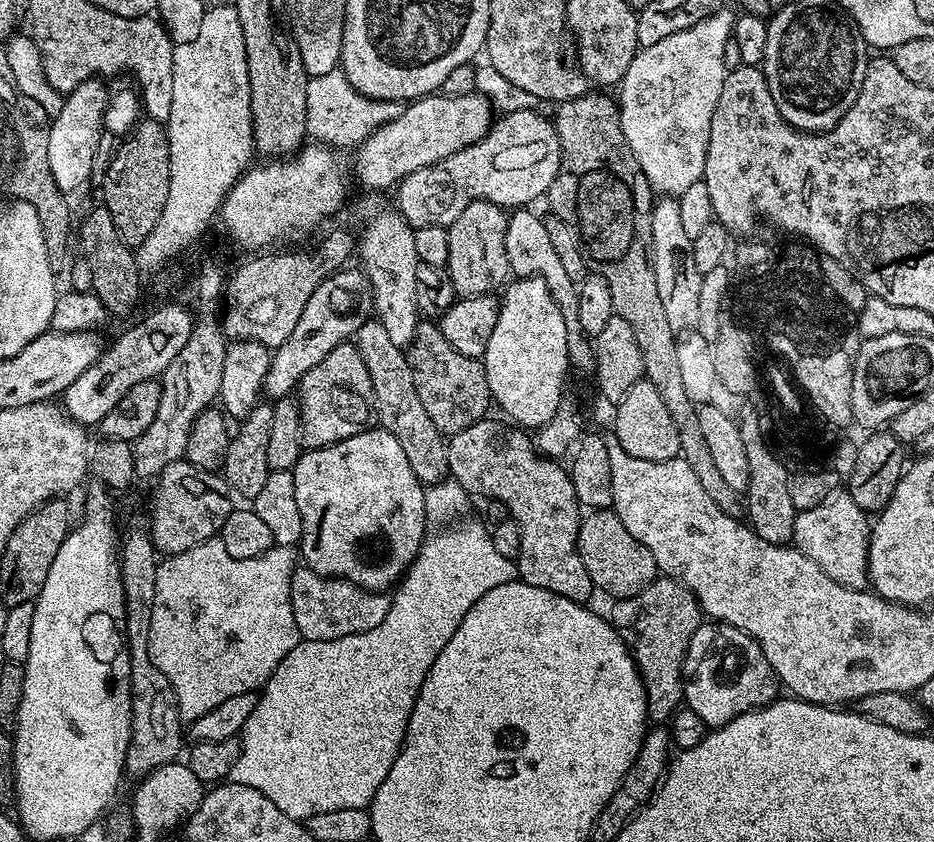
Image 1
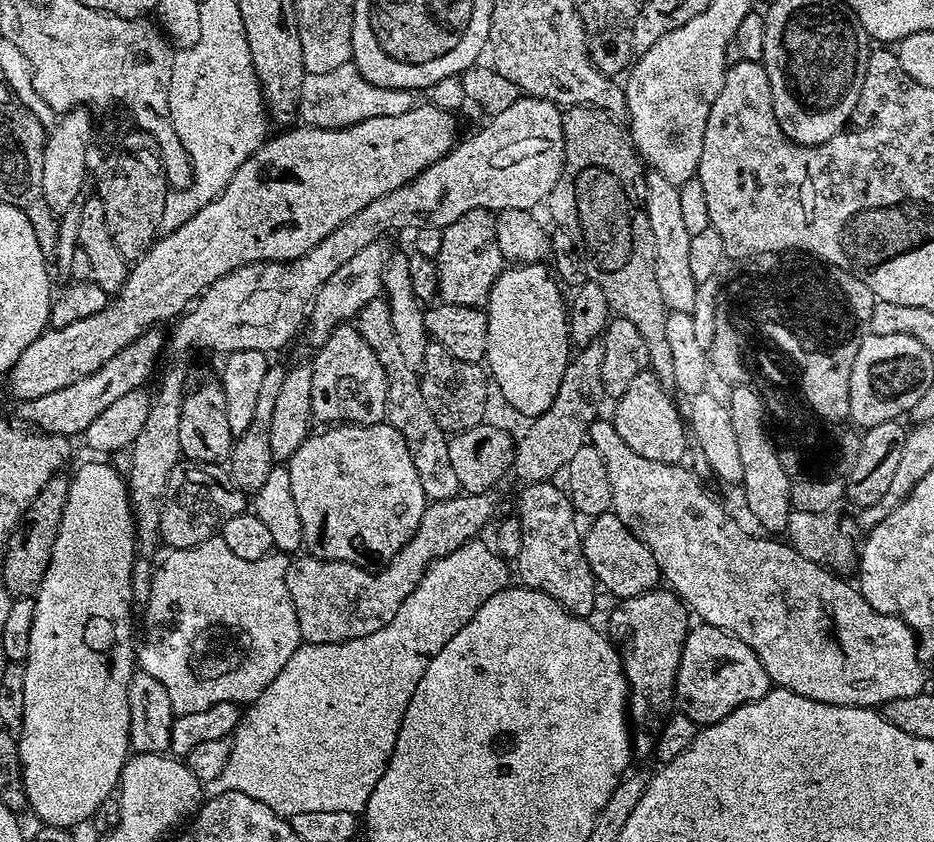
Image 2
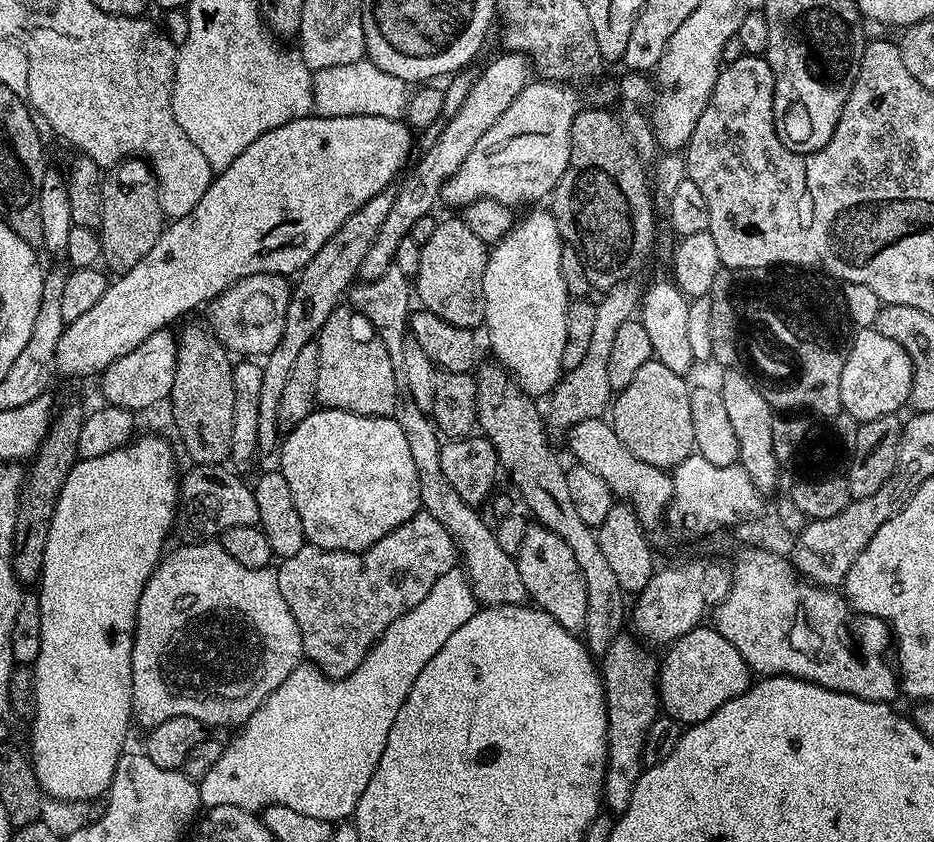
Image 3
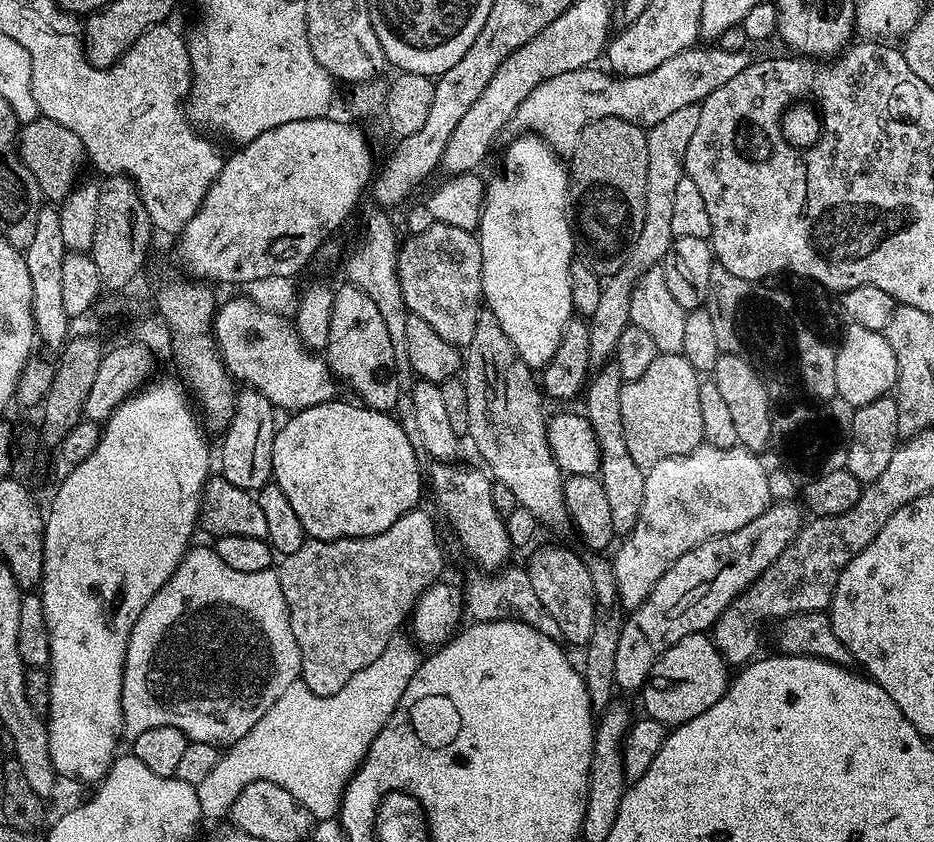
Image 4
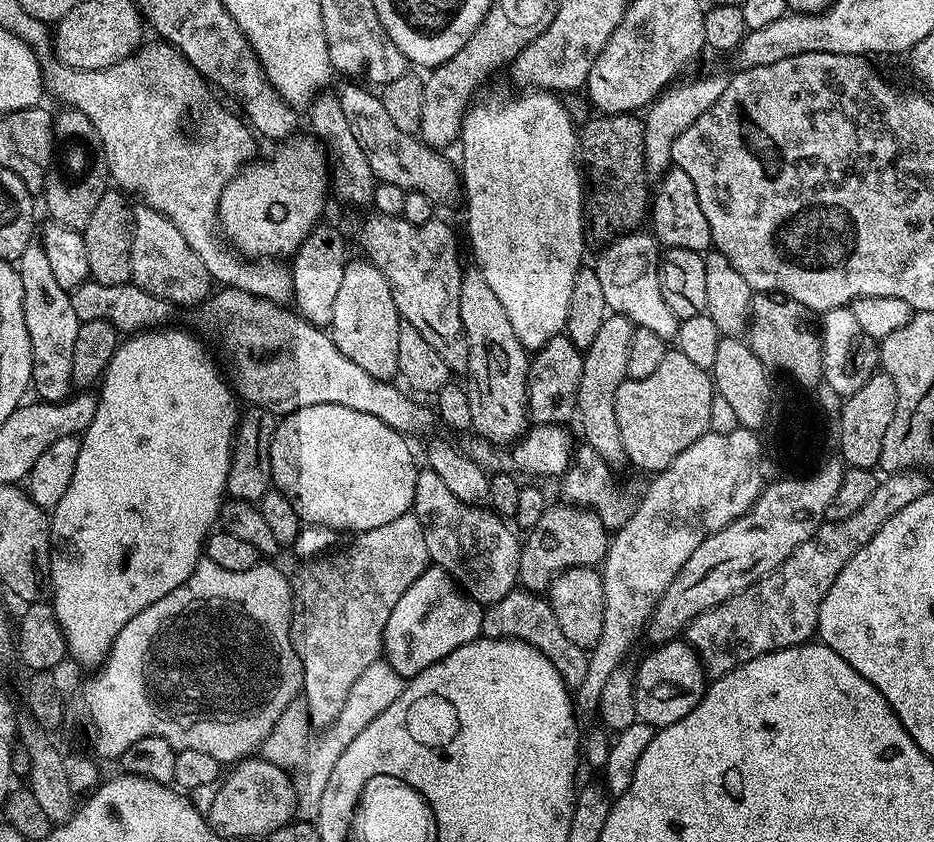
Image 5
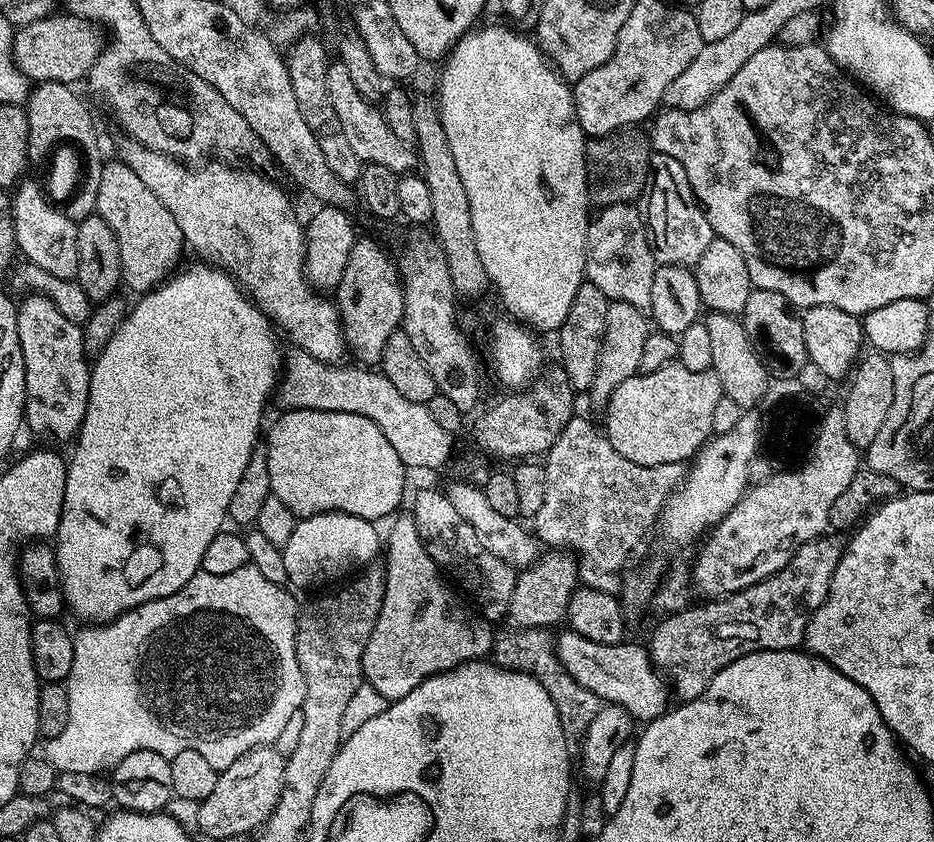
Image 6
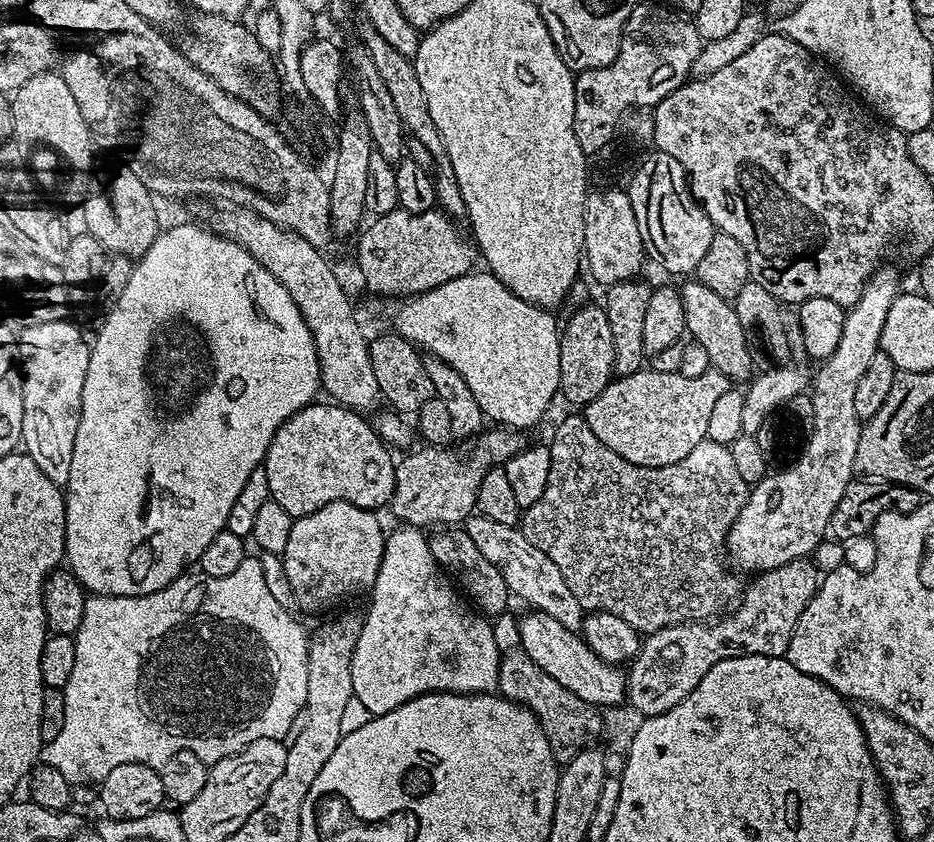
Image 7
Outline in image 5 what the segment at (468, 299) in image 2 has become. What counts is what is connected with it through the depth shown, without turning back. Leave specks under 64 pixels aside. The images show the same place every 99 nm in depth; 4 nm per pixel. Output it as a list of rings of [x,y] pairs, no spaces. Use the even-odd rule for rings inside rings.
[[[371,214],[364,220],[360,228],[360,244],[364,247],[363,255],[371,260],[378,270],[390,282],[390,294],[394,294],[394,306],[400,312],[401,321],[414,330],[418,330],[438,350],[442,362],[446,362],[449,373],[467,373],[468,370],[468,339],[464,336],[464,327],[460,317],[460,295],[462,294],[462,278],[466,271],[465,265],[460,265],[460,244],[448,224],[443,224],[440,218],[430,222],[415,224],[406,222],[403,216],[382,216]]]

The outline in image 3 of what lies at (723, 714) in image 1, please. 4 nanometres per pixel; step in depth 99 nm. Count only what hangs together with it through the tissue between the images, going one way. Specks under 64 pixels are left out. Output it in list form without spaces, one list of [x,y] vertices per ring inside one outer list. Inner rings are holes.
[[[701,626],[673,640],[658,664],[660,707],[682,726],[710,718],[730,698],[738,698],[753,683],[754,676],[738,650],[715,627]]]

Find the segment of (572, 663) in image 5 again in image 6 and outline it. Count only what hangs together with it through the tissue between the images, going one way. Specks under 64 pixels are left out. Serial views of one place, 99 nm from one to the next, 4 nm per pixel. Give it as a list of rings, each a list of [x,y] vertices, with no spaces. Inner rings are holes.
[[[508,627],[508,630],[500,629],[494,636],[494,660],[501,668],[516,672],[530,672],[536,679],[542,682],[551,696],[558,710],[559,720],[564,723],[564,731],[569,737],[583,737],[584,732],[594,722],[594,714],[603,708],[604,702],[600,696],[591,694],[582,687],[579,682],[565,669],[560,660],[555,641],[548,636],[547,629]]]

